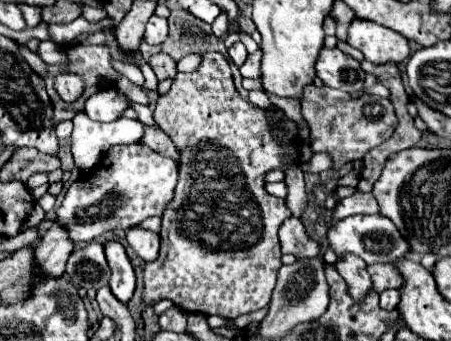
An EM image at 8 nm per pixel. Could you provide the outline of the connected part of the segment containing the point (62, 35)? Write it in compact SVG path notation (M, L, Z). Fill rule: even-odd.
M77 18L73 22L69 22L69 24L49 24L47 26L47 32L49 32L51 42L55 42L57 46L67 46L73 40L77 40L79 34L95 32L95 30L111 28L111 26L113 26L113 20L111 18L105 18L103 22L97 22L97 24L91 24L85 18Z

